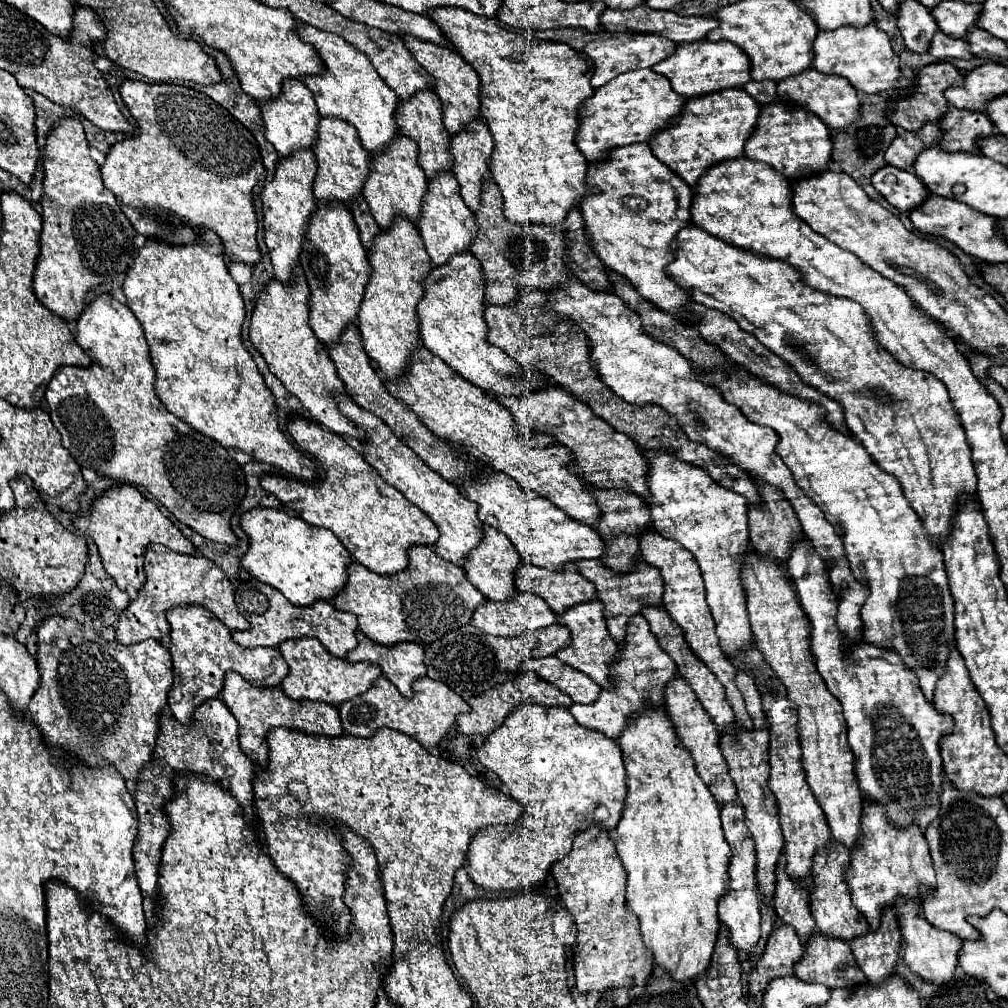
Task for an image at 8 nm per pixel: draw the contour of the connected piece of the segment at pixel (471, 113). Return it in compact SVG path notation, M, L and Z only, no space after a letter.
M401 35L403 43L407 45L407 49L411 51L411 55L417 59L417 63L433 77L435 83L435 93L441 99L441 111L443 111L443 123L445 129L449 133L459 131L461 127L465 127L469 121L473 121L475 117L479 117L479 87L481 81L475 73L473 67L469 67L461 55L457 55L457 51L445 47L445 45L435 45L423 39L415 39L411 35Z

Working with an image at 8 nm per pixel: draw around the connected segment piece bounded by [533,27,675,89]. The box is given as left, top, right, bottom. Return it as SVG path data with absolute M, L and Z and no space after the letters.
M549 29L549 31L535 31L537 39L541 41L559 41L559 43L567 43L569 47L575 47L575 51L585 53L595 67L593 73L593 87L601 87L607 81L611 81L613 77L627 73L631 69L643 69L643 67L653 67L655 63L671 57L675 53L675 43L671 43L669 39L663 39L661 35L649 35L649 33L609 33L609 31L597 31L597 33L589 33L583 29Z

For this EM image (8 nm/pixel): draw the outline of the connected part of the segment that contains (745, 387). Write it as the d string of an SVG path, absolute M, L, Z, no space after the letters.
M701 371L699 377L705 379L709 387L715 387L727 403L739 407L749 421L767 425L779 435L777 453L791 469L795 483L821 507L827 521L831 525L837 525L851 571L855 571L855 575L859 575L859 579L863 579L863 583L869 587L869 597L861 607L863 637L873 645L899 653L905 665L919 677L919 685L927 701L933 701L935 683L945 671L949 645L955 643L953 597L947 585L943 553L939 547L935 547L935 543L931 543L931 539L927 539L927 531L923 531L923 523L907 503L899 483L879 469L863 443L847 433L833 429L827 421L827 411L823 411L817 403L795 399L793 395L787 395L785 391L763 383L761 379L755 379L749 371Z

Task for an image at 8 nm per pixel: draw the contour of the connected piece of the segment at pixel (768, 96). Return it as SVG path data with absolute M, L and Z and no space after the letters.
M767 79L763 83L755 83L749 81L743 85L743 89L759 103L759 105L769 105L777 99L777 83L767 83Z

